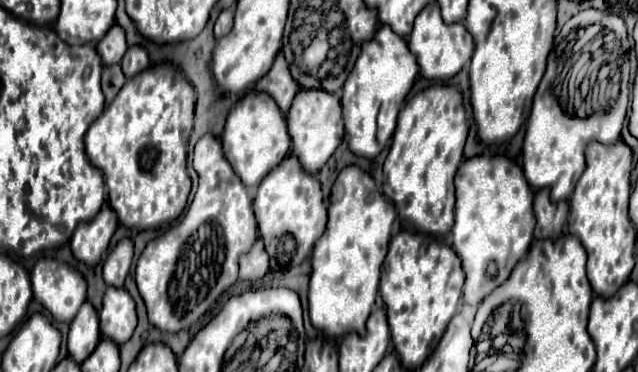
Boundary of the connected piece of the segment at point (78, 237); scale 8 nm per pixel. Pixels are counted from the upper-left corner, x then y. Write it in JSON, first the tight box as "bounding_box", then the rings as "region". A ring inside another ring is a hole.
{"bounding_box":[71,204,117,266],"region":[[[103,204],[93,224],[81,224],[81,228],[73,232],[71,240],[73,256],[89,266],[97,264],[101,254],[107,250],[115,228],[117,228],[117,214],[107,204]]]}

